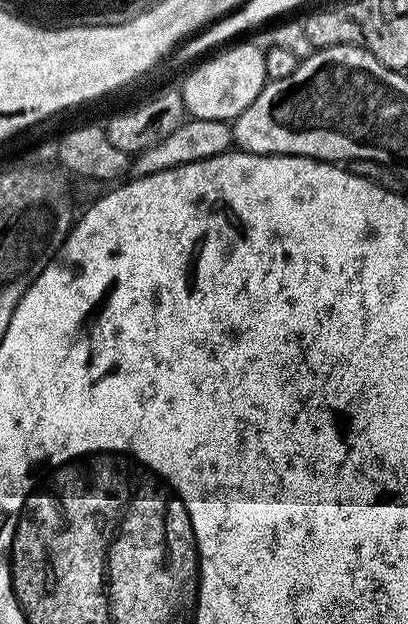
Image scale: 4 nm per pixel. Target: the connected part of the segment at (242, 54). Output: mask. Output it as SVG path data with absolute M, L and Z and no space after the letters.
M248 42L242 43L241 46L236 45L229 45L205 57L201 61L205 61L201 66L194 67L185 76L182 97L185 111L191 117L218 120L219 122L234 120L253 102L258 92L262 92L265 82L268 81L264 50L261 47L251 46Z

